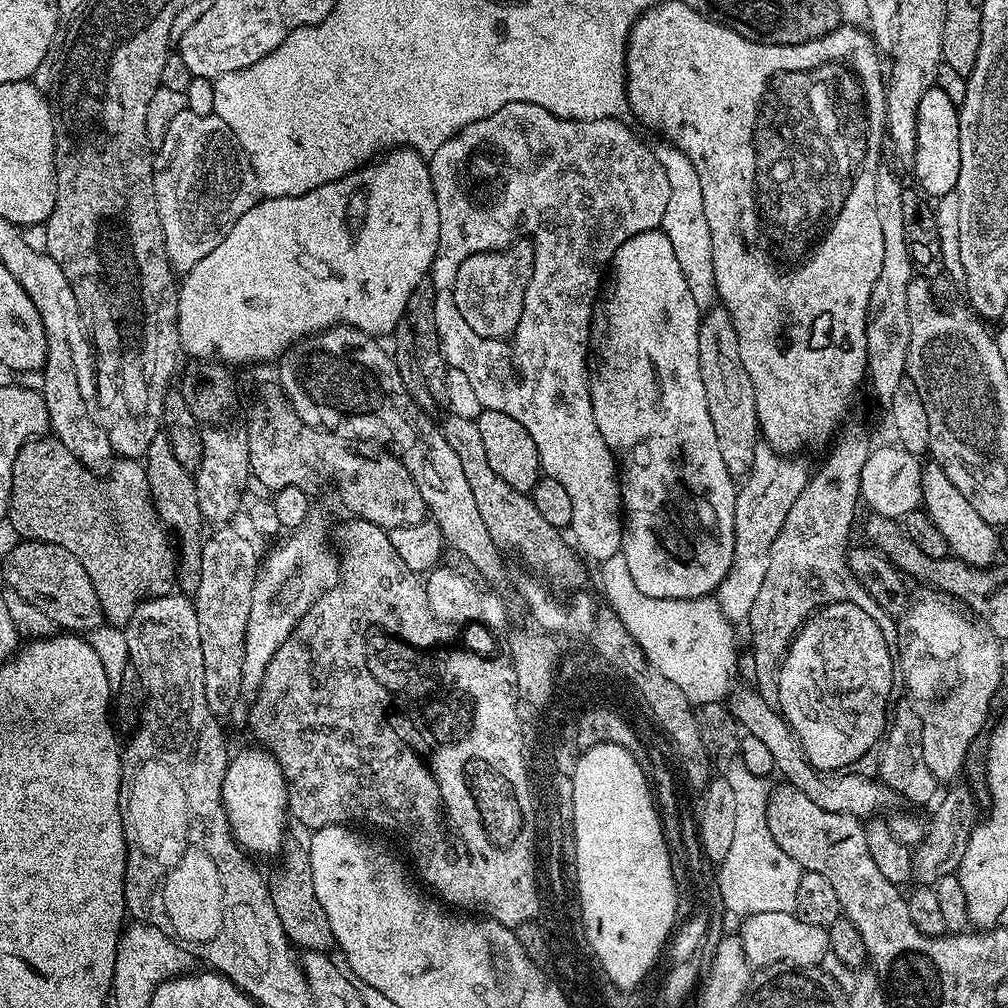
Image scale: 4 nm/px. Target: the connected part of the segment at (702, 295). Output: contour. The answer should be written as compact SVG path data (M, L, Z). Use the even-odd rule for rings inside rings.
M663 147L656 148L654 152L670 182L670 202L666 206L662 231L670 238L670 246L674 246L674 255L678 258L678 266L682 266L682 274L686 274L686 286L690 286L694 302L700 309L707 310L717 303L718 297L714 282L710 226L706 223L706 210L702 206L702 182L698 182L698 170L694 170L694 162L690 162L682 150Z

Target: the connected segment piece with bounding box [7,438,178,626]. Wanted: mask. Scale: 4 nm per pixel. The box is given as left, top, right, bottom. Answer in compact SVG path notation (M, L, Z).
M29 440L14 458L7 523L20 540L41 540L70 550L94 582L105 621L127 626L141 600L173 591L178 552L156 513L143 463L120 458L111 468L108 480L99 480L61 440Z

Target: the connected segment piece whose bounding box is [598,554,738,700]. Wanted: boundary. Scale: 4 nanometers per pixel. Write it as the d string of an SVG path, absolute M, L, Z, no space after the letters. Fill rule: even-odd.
M623 554L614 558L606 558L602 561L599 583L602 585L603 595L611 604L618 618L624 624L626 630L638 642L638 646L644 651L644 657L652 663L654 670L662 674L662 678L670 678L674 686L684 689L693 700L711 700L720 696L721 692L734 684L736 676L736 632L733 621L722 614L714 598L701 598L699 600L659 600L650 598L634 586L630 578L630 570L626 567L626 558Z

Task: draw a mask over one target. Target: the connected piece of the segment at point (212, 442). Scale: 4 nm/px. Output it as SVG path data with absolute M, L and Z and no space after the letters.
M208 426L202 431L202 462L195 471L198 506L205 521L212 526L224 526L236 516L242 494L250 484L251 468L248 462L247 435L227 432L224 426Z

